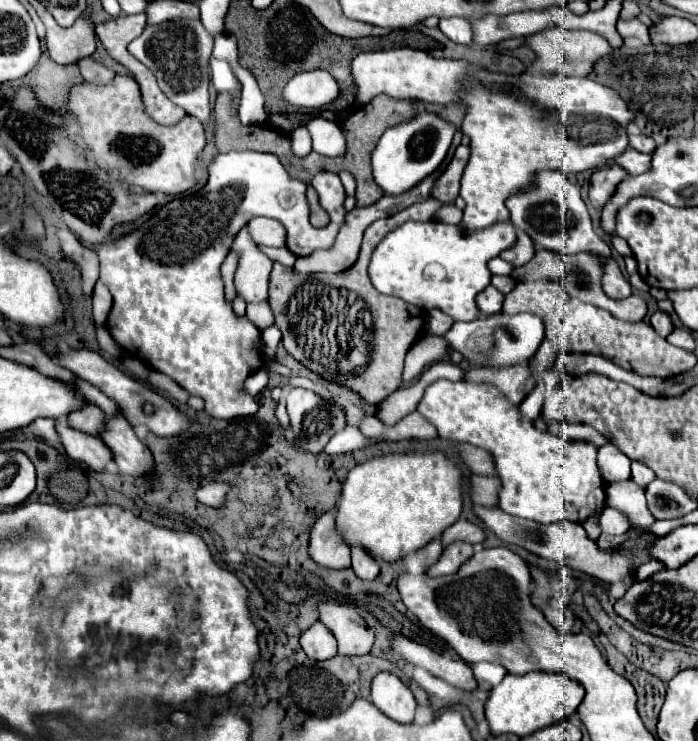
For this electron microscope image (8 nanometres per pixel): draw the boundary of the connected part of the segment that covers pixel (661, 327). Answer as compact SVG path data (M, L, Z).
M655 312L655 314L651 316L651 326L653 326L653 330L655 330L661 338L667 338L667 336L673 332L671 320L669 320L669 316L667 316L665 312Z

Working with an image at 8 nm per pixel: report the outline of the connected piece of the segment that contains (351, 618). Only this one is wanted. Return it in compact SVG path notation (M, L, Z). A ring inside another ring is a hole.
M325 602L319 606L319 620L333 632L341 656L363 656L371 652L373 632L353 606Z

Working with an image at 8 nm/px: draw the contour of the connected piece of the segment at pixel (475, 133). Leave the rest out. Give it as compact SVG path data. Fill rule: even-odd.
M413 48L362 52L352 61L351 70L355 81L355 100L359 104L367 104L375 96L387 94L395 100L423 100L439 106L461 104L465 108L461 130L471 140L471 158L461 178L461 198L467 202L463 220L457 226L461 234L473 234L493 224L509 222L509 212L503 204L505 198L525 188L537 170L561 170L563 174L577 174L589 168L605 166L627 148L625 126L633 120L633 114L615 90L605 88L589 78L569 78L561 74L537 76L529 72L523 72L521 76L507 76L489 72L481 66L475 70L475 66L467 64L465 60L433 58L429 52Z

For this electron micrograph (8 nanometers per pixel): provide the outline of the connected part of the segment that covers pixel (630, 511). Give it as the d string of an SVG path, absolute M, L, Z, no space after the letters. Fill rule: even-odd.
M631 480L613 482L607 487L607 505L620 509L631 521L631 530L655 522L647 508L645 489L635 486Z

